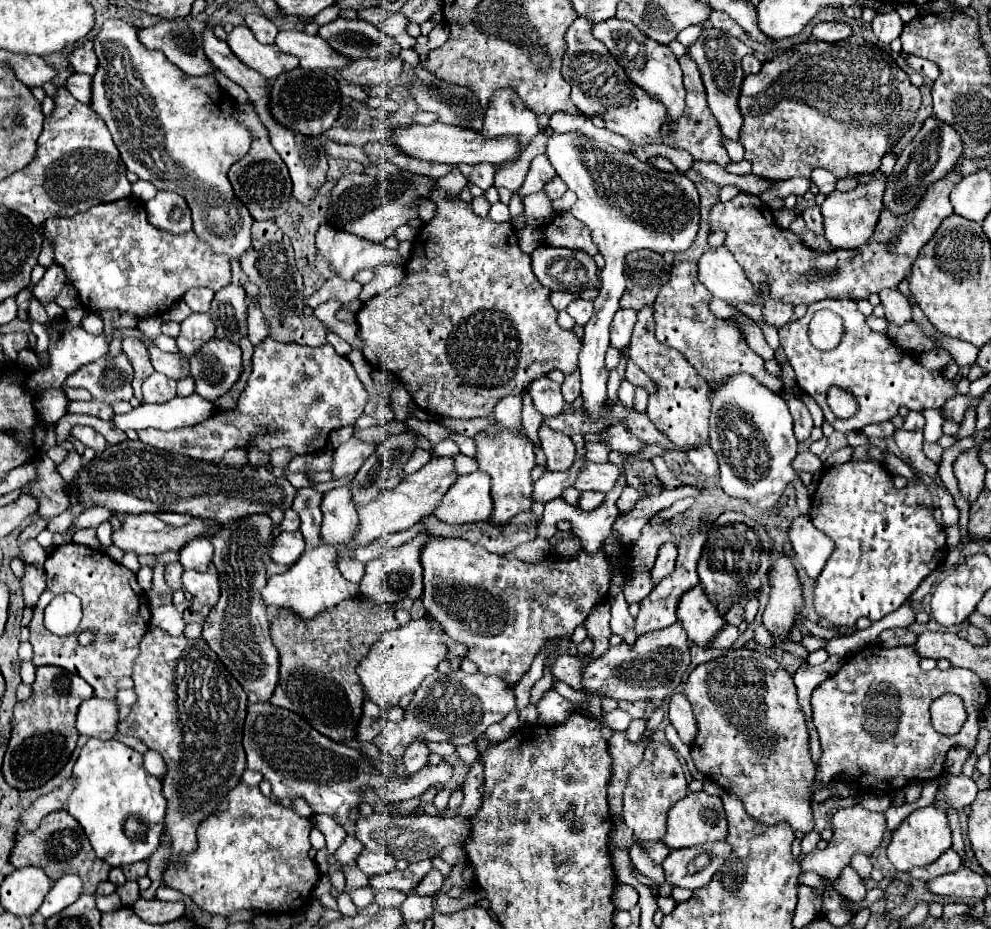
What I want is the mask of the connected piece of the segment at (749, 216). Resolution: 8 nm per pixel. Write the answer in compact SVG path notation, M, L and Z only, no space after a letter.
M959 166L953 168L949 176L933 182L925 196L921 196L921 204L917 204L917 208L905 216L893 216L889 208L883 208L873 236L861 248L853 250L817 252L805 246L795 232L783 230L775 224L771 208L765 206L759 196L747 194L739 194L729 202L715 204L709 214L709 228L711 232L725 232L723 246L743 266L745 276L757 288L759 300L765 298L765 284L769 286L769 298L789 302L793 306L809 306L825 298L859 300L885 288L897 288L897 284L911 272L921 248L929 242L929 238L933 238L941 222L953 214L949 192L961 182L961 178Z

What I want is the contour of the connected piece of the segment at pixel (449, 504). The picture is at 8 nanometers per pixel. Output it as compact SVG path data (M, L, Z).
M473 472L455 480L433 514L447 524L467 524L487 520L491 510L491 480L483 472Z

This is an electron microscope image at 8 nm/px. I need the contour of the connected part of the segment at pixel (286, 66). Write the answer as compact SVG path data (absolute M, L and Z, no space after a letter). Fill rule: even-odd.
M237 26L227 34L231 52L249 68L257 70L265 78L277 78L299 66L299 60L291 54L283 54L277 46L263 46L247 26Z

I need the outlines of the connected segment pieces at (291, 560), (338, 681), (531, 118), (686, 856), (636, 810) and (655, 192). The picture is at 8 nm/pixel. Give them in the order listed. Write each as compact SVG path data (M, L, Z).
M281 532L277 540L273 540L273 550L271 550L271 560L283 566L293 566L305 552L305 540L301 532Z
M363 596L345 600L337 608L325 610L309 622L301 622L291 612L281 610L271 626L271 636L275 638L279 652L291 652L291 670L281 670L283 674L271 704L297 712L317 732L335 742L353 740L361 720L365 692L355 672L357 664L369 654L371 645L384 633L396 630L399 626L395 614L385 606L381 606L375 616L363 614L361 604L365 602L369 600Z
M511 88L497 90L483 122L483 136L517 136L521 140L521 152L539 134L537 114L523 106Z
M727 842L701 844L697 848L671 850L663 862L665 882L689 890L697 890L713 880L725 858L731 854Z
M649 740L643 762L633 768L623 794L623 822L639 840L663 840L669 808L687 794L687 778L683 772L672 746Z
M553 132L547 140L547 158L553 164L555 172L561 176L561 180L577 194L577 202L571 208L571 214L581 220L591 232L599 246L599 252L605 258L605 266L599 274L601 278L601 290L595 304L593 318L585 324L585 336L583 336L583 348L579 354L579 372L581 372L581 398L583 398L583 412L585 420L597 422L601 416L601 410L605 408L607 400L607 380L609 370L605 368L605 352L609 348L609 324L613 320L613 314L619 310L619 298L625 292L625 274L623 264L625 256L631 250L657 250L663 252L685 252L691 248L697 230L699 230L699 194L695 184L683 176L681 172L661 172L655 166L647 162L639 162L633 154L613 148L607 142L597 142L593 138L587 138L583 132Z

